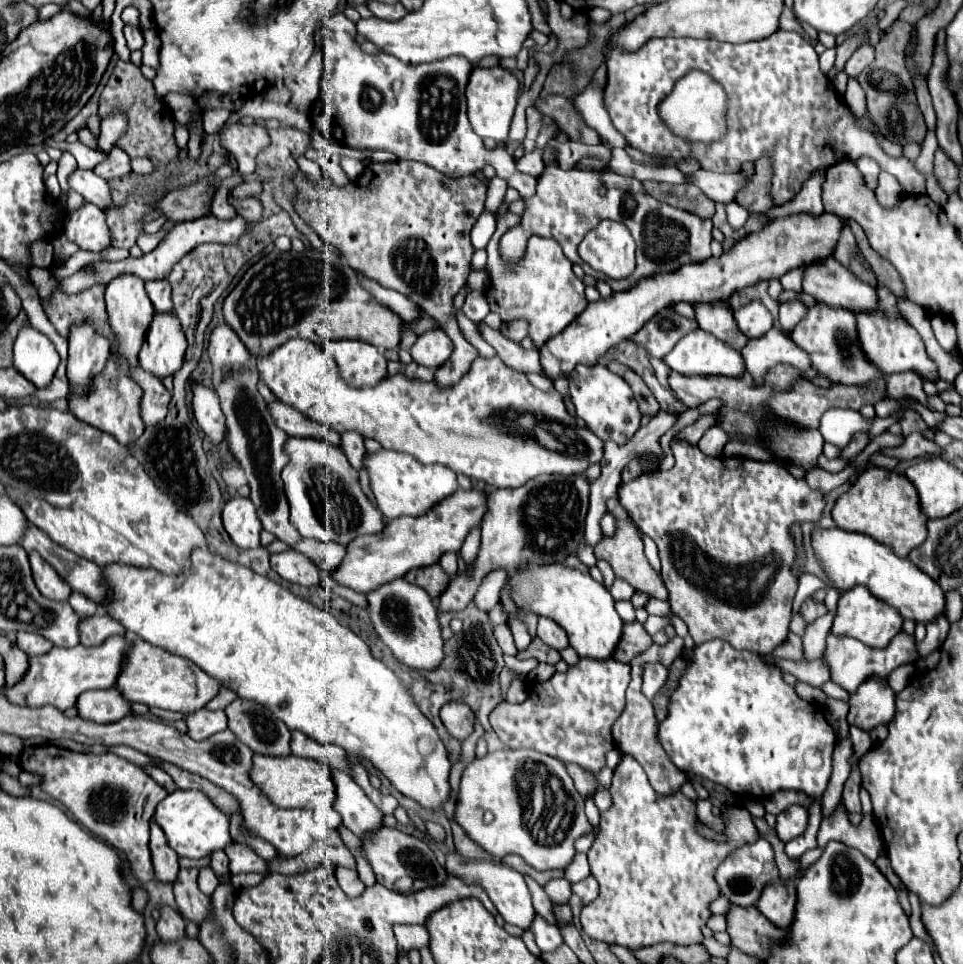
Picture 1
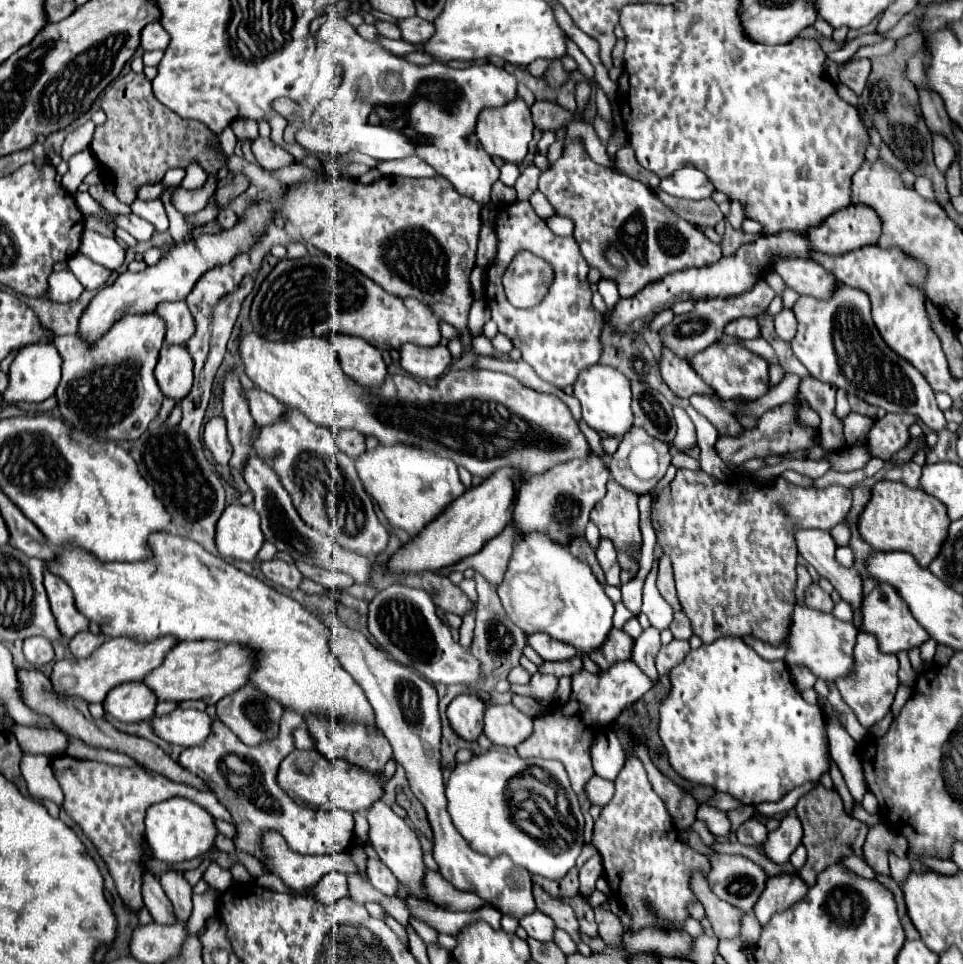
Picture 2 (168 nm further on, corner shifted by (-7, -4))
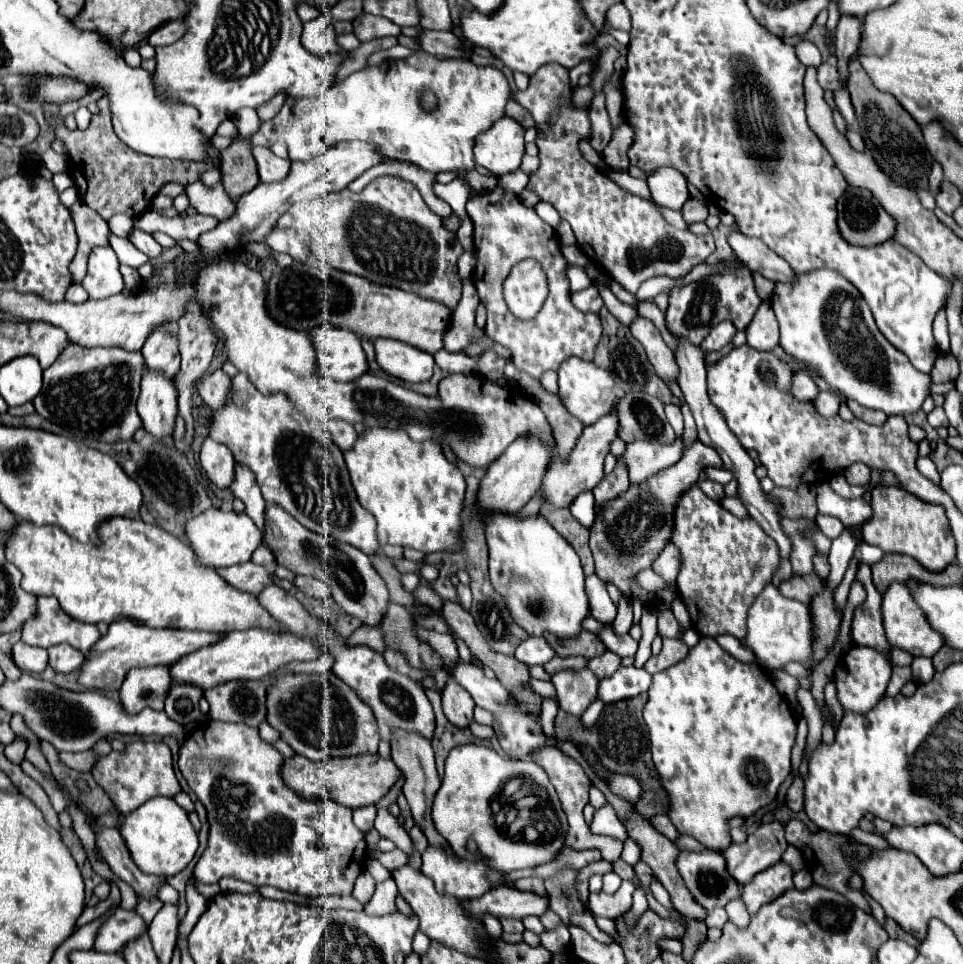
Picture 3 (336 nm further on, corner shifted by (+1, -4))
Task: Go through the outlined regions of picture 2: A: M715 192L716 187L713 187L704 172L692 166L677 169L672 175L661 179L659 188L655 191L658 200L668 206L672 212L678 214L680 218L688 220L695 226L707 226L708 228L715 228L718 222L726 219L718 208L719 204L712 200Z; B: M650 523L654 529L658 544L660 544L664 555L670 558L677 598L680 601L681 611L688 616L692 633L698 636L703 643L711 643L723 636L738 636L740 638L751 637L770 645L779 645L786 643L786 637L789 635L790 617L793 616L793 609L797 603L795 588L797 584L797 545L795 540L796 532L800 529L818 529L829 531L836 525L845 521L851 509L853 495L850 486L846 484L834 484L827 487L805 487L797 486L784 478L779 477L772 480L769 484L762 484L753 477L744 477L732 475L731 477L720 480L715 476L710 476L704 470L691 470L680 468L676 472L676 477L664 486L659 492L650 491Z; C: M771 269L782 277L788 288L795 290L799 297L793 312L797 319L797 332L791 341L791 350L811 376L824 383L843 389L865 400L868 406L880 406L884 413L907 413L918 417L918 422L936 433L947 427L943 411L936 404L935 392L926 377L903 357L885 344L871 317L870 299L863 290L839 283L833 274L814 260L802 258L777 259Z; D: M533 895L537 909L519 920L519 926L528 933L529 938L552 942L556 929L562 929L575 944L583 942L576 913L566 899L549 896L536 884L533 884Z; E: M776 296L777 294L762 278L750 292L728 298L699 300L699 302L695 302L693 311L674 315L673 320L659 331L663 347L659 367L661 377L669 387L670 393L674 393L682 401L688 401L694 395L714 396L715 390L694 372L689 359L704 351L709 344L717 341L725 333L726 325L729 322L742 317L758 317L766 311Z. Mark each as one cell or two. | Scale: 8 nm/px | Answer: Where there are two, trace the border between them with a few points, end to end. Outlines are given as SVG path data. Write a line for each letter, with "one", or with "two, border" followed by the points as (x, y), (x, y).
A: two, border (659, 188), (681, 198), (711, 198)
B: one
C: two, border (839, 283), (827, 299), (818, 299), (804, 294), (799, 295)
D: two, border (537, 909), (547, 915), (557, 928)
E: two, border (663, 348), (670, 349), (676, 355), (688, 359)

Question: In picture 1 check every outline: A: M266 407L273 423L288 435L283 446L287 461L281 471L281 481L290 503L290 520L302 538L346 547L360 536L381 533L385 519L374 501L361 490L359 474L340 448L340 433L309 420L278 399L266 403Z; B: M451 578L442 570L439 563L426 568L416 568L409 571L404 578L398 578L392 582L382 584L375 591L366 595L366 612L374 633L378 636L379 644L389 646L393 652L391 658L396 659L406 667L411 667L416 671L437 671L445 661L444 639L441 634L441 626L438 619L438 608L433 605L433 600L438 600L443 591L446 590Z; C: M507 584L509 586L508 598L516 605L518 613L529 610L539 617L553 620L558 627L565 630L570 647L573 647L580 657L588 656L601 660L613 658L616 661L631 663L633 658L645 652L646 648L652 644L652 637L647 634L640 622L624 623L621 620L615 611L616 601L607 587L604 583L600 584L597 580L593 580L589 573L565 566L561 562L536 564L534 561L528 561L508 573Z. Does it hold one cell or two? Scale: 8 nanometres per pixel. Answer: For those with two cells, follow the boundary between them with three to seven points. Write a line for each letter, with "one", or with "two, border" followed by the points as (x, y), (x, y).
A: two, border (288, 436), (320, 436), (339, 445)
B: two, border (403, 579), (416, 583), (433, 599)
C: two, border (624, 623), (617, 640), (611, 657)

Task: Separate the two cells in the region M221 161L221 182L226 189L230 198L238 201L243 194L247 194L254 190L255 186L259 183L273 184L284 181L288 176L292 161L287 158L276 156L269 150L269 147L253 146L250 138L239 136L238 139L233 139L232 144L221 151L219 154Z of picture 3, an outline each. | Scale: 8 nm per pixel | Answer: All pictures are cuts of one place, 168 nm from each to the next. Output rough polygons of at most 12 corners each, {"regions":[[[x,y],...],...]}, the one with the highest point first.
{"regions":[[[251,139],[219,154],[221,182],[234,201],[261,183]],[[253,146],[261,183],[280,183],[293,164],[269,147]]]}

